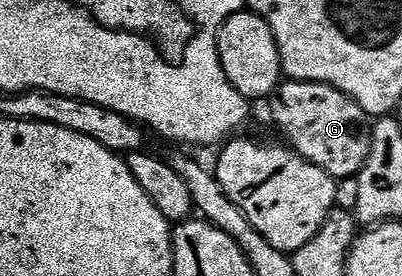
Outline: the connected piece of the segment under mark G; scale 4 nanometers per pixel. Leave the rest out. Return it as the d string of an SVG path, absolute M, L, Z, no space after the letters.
M286 80L269 99L270 114L294 153L307 158L335 180L359 174L368 160L372 118L344 92L319 82Z

